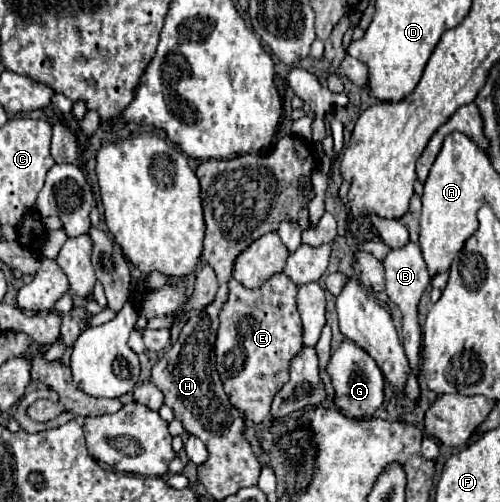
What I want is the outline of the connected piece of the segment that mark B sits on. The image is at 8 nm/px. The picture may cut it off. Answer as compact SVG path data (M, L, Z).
M409 242L407 246L403 246L399 250L389 252L385 256L383 264L385 264L385 290L387 290L389 300L393 300L403 312L403 338L405 338L403 346L405 346L405 354L409 358L411 370L417 376L419 374L419 344L421 344L421 328L417 322L417 304L419 304L419 298L425 292L427 284L431 282L431 276L423 262L421 248L413 242Z

